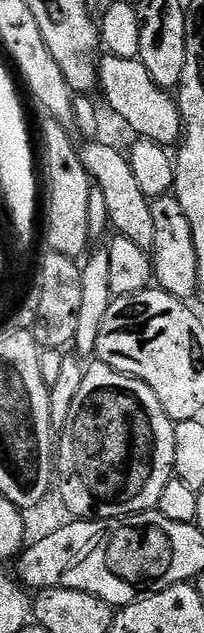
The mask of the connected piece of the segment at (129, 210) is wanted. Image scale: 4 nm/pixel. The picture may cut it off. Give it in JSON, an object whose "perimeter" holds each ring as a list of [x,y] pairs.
{"perimeter":[[[89,141],[84,144],[85,147],[80,148],[83,169],[87,169],[90,180],[103,189],[112,230],[118,236],[133,241],[139,249],[152,252],[155,245],[155,225],[151,218],[151,201],[143,193],[143,189],[139,189],[128,158],[101,142]]]}

